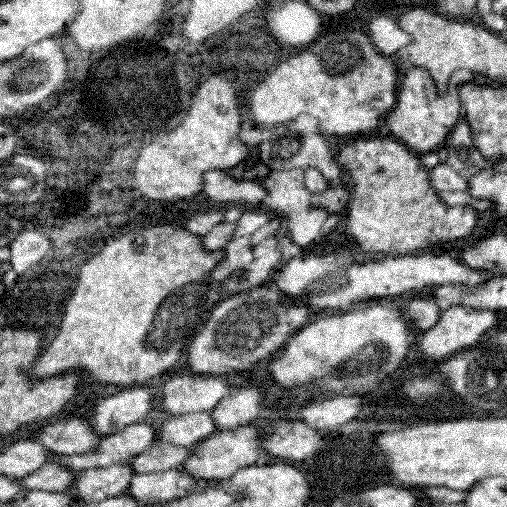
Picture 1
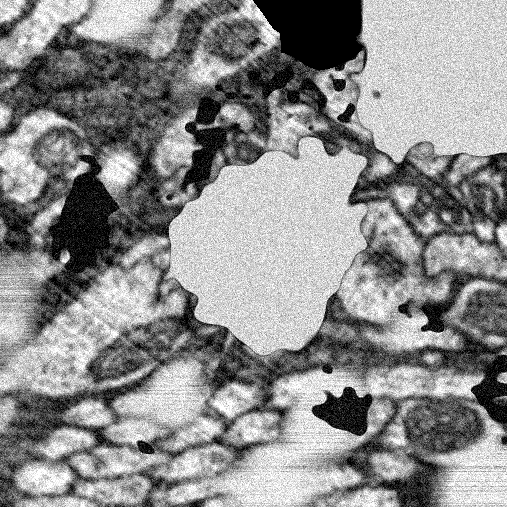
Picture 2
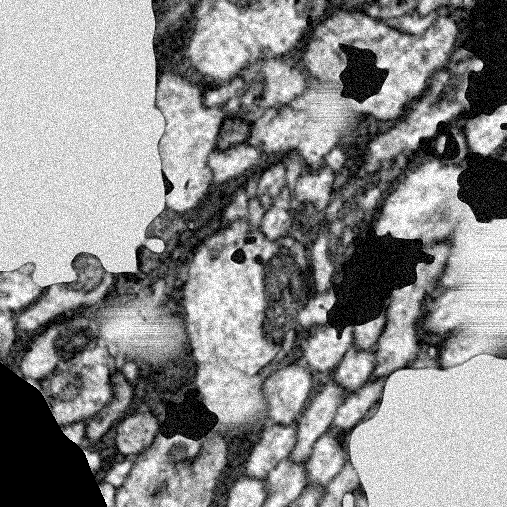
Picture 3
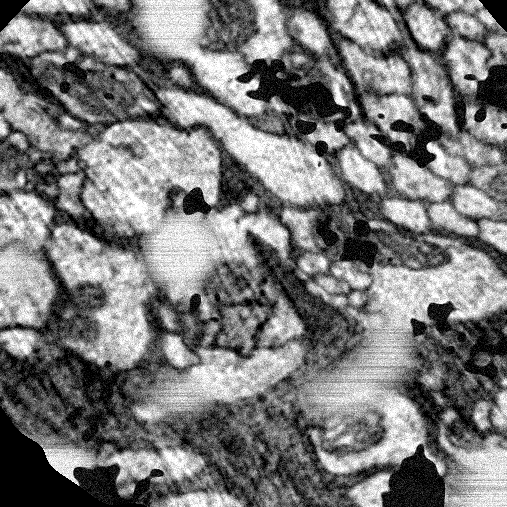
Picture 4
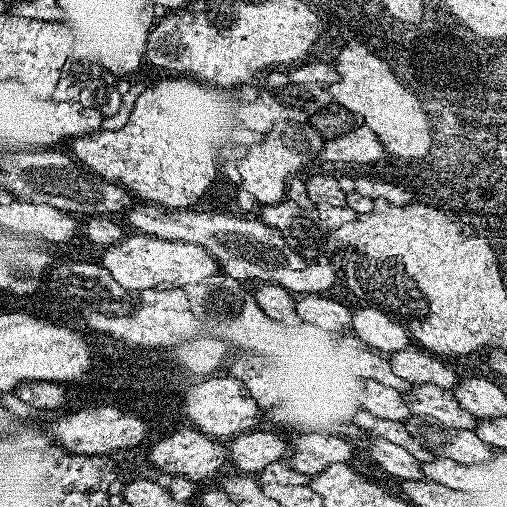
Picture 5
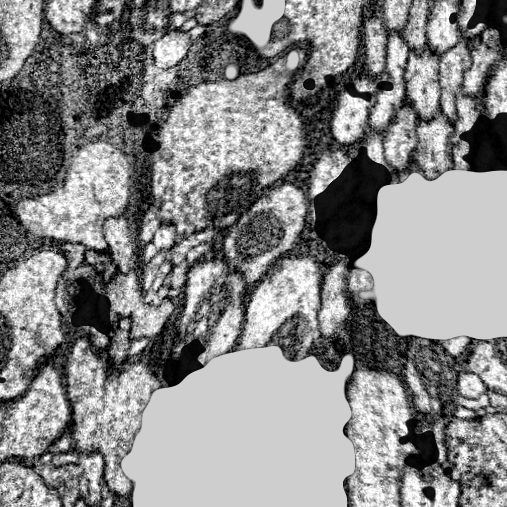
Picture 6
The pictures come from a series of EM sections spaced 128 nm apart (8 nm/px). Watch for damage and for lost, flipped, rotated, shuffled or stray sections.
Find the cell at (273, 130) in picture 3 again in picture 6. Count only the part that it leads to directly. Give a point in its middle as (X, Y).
(125, 290)

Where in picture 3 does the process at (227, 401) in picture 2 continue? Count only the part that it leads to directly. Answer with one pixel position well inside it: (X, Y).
(323, 352)

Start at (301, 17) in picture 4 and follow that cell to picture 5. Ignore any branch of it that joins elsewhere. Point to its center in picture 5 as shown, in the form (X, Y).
(204, 355)

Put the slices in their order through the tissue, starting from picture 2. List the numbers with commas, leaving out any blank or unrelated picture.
2, 4, 5, 3, 1, 6

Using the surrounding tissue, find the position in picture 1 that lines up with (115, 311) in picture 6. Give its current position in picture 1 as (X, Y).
(319, 181)

